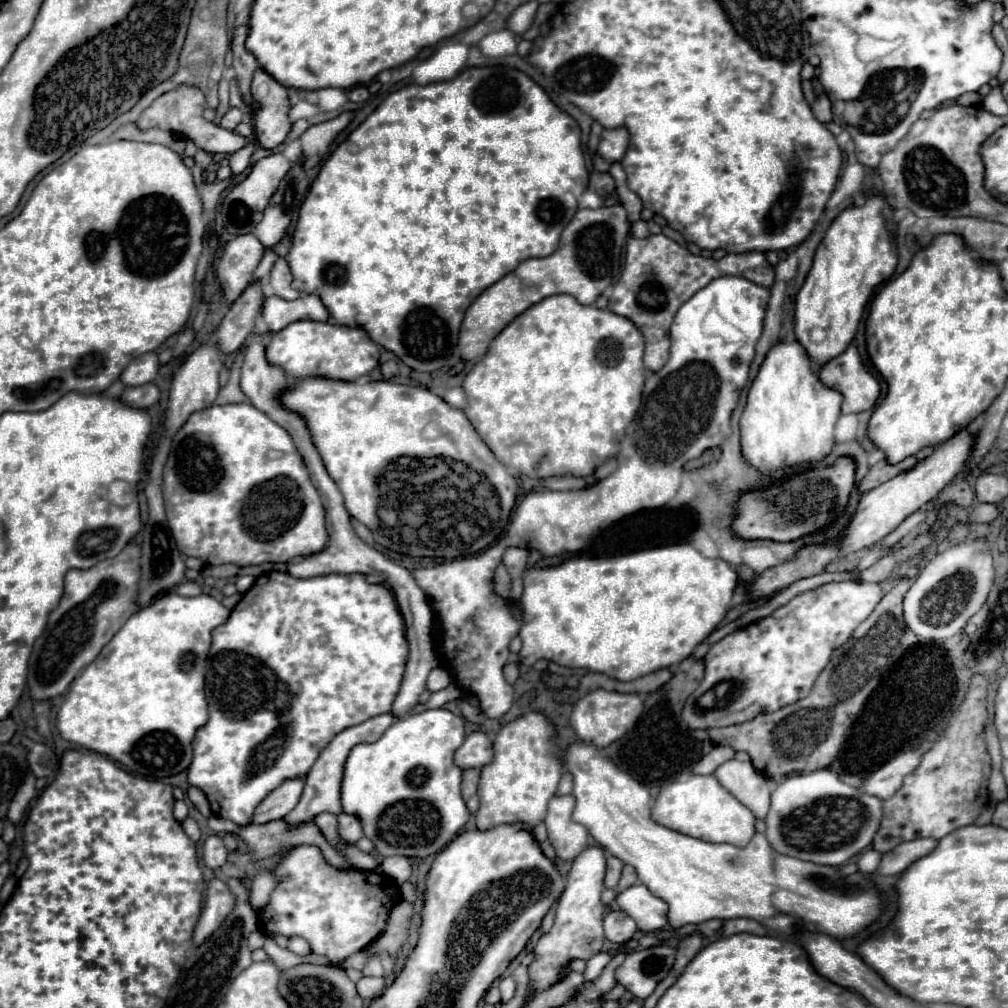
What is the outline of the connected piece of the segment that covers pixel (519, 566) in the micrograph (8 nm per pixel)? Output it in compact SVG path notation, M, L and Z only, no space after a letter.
M509 547L503 553L501 563L505 565L505 569L509 571L511 579L513 579L513 589L511 589L511 597L517 601L523 593L523 575L525 575L525 565L527 565L527 549L519 549L519 547Z

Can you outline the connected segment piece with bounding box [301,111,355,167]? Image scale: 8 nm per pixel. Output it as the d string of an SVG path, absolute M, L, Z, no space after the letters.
M355 111L341 113L339 117L335 117L331 121L309 127L301 135L301 147L303 147L301 153L307 157L307 167L313 167L313 165L317 165L321 161L321 157L327 153L329 145L333 143L335 135L341 133L351 123L353 117L355 117Z

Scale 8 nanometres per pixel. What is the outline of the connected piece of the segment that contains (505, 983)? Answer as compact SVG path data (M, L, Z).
M503 977L499 983L499 989L501 989L503 1001L509 1001L515 995L515 981L511 977Z

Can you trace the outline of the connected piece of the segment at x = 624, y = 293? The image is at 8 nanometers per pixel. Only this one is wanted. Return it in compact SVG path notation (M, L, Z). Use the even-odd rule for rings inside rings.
M629 235L627 241L627 255L625 255L625 269L621 279L613 287L613 295L609 299L609 311L631 319L641 333L645 335L645 367L651 371L659 371L663 363L667 363L669 355L669 339L667 331L673 323L677 309L699 289L703 289L709 281L721 275L741 275L757 285L771 287L773 283L773 265L767 263L765 255L759 251L747 253L727 253L723 259L705 259L699 255L689 253L685 247L677 245L665 235L649 235L639 239Z

